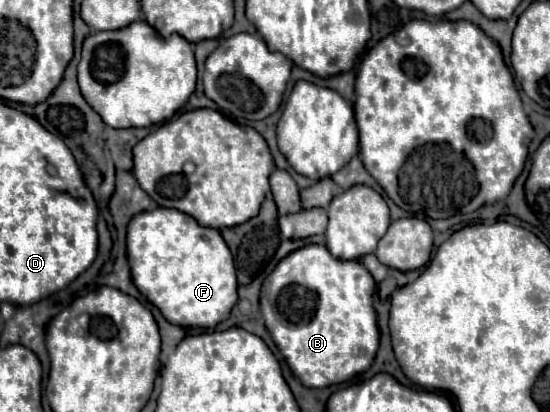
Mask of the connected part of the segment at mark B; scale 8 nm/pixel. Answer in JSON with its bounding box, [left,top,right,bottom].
[260,244,380,388]

